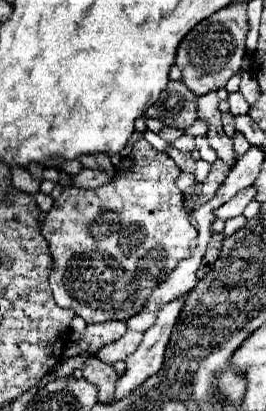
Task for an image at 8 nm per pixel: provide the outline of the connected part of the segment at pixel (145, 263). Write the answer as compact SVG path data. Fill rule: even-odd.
M138 139L130 153L134 159L132 171L122 173L118 179L98 189L64 189L54 201L50 213L42 223L42 235L50 245L54 267L50 271L50 289L60 307L72 309L84 317L86 323L102 321L126 321L136 315L148 301L150 293L170 275L178 261L190 255L196 241L196 229L186 219L182 193L176 187L180 169L170 161L166 153L160 153L148 145L146 139Z

